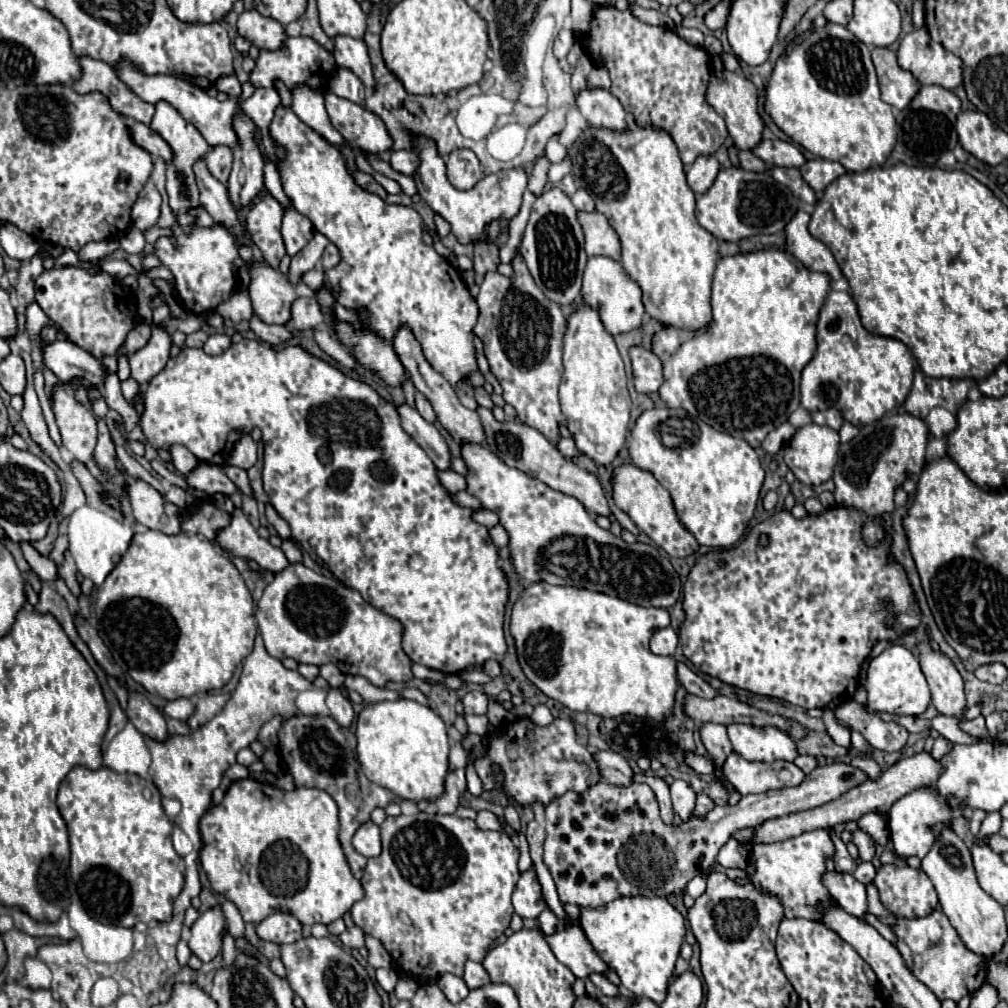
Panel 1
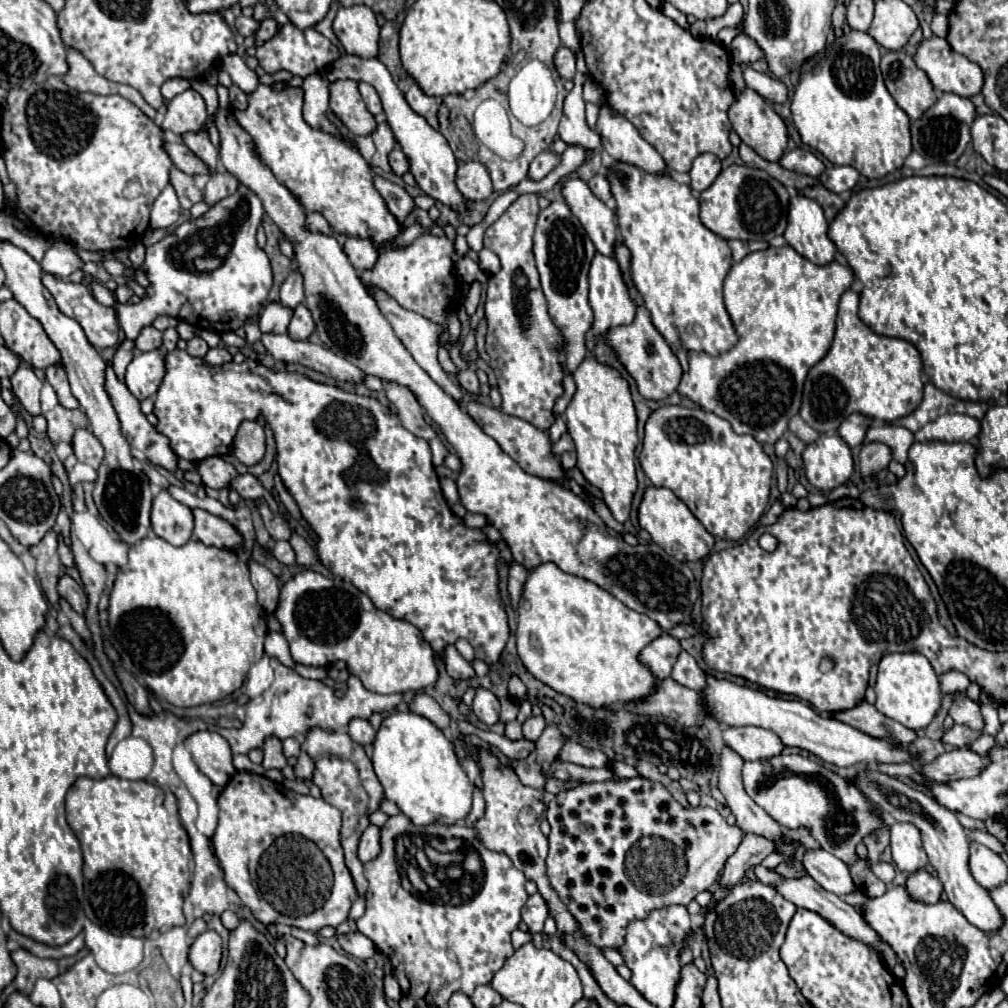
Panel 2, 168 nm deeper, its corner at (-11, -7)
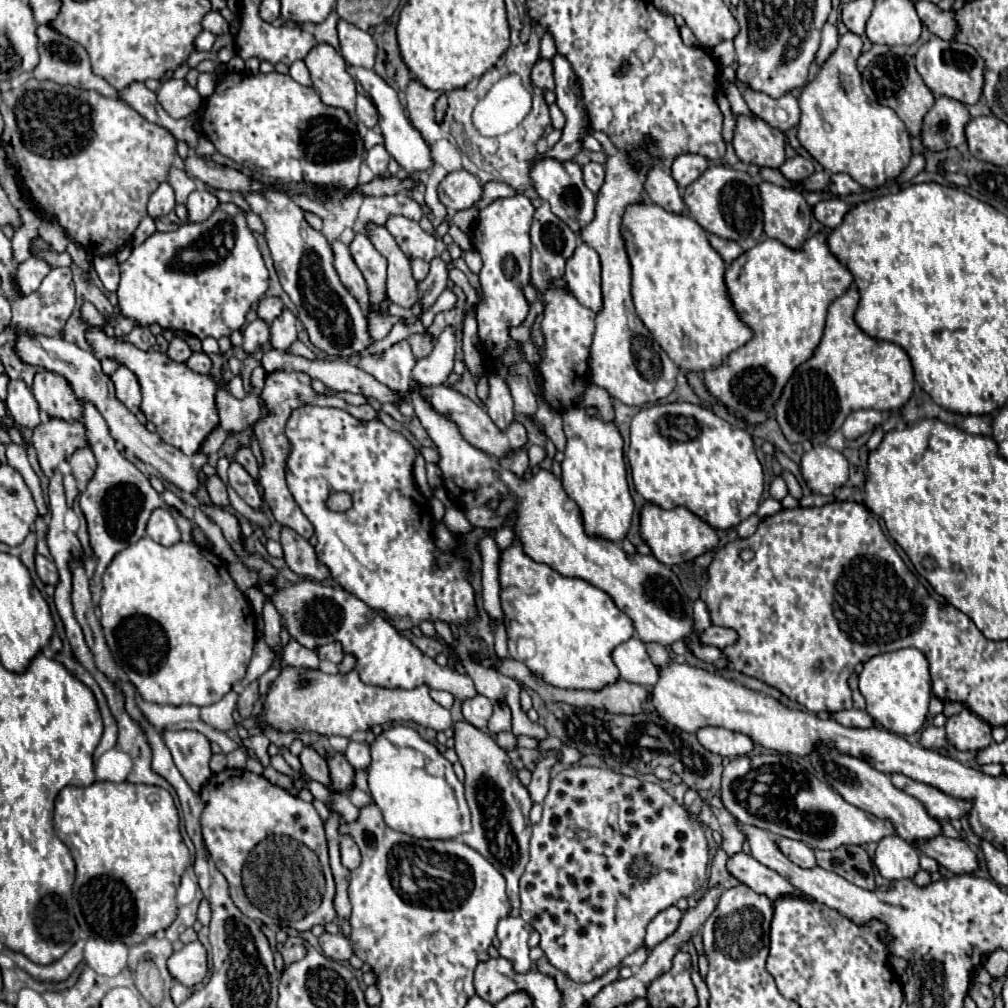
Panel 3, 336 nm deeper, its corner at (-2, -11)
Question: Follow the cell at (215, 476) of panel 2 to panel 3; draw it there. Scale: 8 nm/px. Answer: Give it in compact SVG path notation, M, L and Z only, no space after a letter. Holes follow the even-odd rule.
M206 476L204 484L206 484L206 490L208 490L208 494L216 506L228 506L230 504L228 496L226 496L226 486L222 484L222 480L218 476Z

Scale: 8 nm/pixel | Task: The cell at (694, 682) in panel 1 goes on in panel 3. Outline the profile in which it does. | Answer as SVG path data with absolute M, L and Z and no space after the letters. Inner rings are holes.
M652 642L652 644L646 644L646 648L648 648L648 654L650 654L652 662L654 662L658 668L666 668L666 666L672 664L672 658L670 658L670 652L668 652L666 646Z

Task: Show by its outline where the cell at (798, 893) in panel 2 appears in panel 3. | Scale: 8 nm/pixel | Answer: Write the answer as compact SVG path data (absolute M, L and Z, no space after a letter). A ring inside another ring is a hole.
M740 852L740 854L730 856L728 870L742 884L746 884L748 888L752 888L758 894L768 896L770 900L778 900L780 896L804 896L804 892L796 892L796 888L792 888L792 884L788 884L788 880L784 880L784 876L780 876L778 872L760 864L750 854Z

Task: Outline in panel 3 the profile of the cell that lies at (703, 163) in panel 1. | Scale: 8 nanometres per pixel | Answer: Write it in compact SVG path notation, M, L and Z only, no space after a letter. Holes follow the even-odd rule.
M684 154L684 156L678 156L674 160L672 178L678 182L680 188L688 188L688 184L698 180L706 168L708 168L708 160L704 156Z

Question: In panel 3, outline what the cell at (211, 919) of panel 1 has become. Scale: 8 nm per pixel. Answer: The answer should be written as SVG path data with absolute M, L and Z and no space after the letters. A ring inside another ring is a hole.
M198 940L186 944L180 952L174 952L168 958L168 970L184 986L200 984L208 974L206 948Z

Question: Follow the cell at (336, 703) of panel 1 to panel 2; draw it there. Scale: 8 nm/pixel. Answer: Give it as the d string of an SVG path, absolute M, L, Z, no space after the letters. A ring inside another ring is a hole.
M351 720L349 722L349 736L361 746L371 744L375 740L375 734L377 732L373 730L373 726L367 720Z

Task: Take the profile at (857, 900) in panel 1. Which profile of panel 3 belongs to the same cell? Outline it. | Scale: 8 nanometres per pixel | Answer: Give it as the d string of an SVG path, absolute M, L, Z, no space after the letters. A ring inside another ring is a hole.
M780 838L778 844L780 844L780 850L788 856L788 860L792 860L796 866L800 866L800 868L816 868L818 866L814 850L810 846L806 846L804 842Z

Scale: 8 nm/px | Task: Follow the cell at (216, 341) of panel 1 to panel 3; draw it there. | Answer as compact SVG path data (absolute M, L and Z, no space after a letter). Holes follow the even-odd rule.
M194 352L188 362L186 362L188 368L192 368L194 372L200 372L200 374L208 374L210 368L212 368L212 360L208 358L208 354L204 352Z

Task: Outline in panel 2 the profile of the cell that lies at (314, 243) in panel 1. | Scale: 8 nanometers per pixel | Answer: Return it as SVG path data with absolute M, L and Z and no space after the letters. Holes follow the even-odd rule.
M293 270L289 274L289 278L283 282L281 286L281 292L279 292L279 304L283 304L285 308L295 308L297 304L301 304L305 298L303 294L303 280L301 276L297 276L297 272Z

